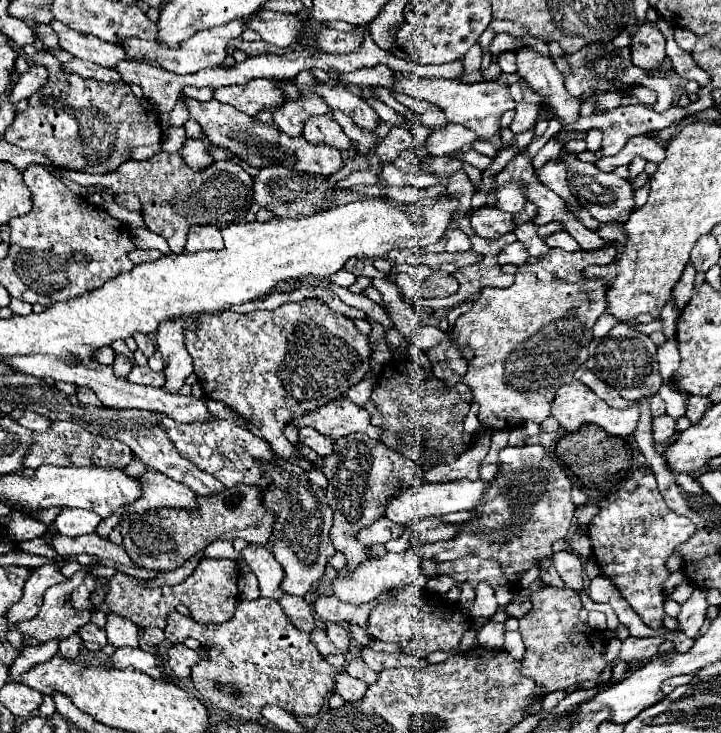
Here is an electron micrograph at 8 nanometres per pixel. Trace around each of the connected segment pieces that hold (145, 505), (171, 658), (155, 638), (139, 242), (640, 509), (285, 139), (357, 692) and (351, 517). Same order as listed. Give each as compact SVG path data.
M146 470L142 478L142 498L130 504L124 515L128 512L148 512L156 508L184 508L198 512L198 494L194 490L188 490L188 486L156 470Z
M174 644L168 650L168 666L172 668L172 672L178 678L190 678L190 668L194 662L200 662L206 656L206 652L202 648L198 650L190 650L184 644Z
M148 628L142 632L142 644L144 646L156 646L160 640L164 640L164 632L158 628Z
M138 228L138 230L134 230L132 242L136 244L136 248L144 248L144 250L152 250L152 248L154 248L154 250L160 250L164 256L172 254L172 250L168 248L166 240L164 240L162 236L158 236L158 234L150 232L148 228Z
M650 468L632 472L622 488L604 498L598 506L600 512L592 518L588 530L596 564L612 580L646 626L654 630L662 628L662 604L666 600L664 582L670 576L666 560L672 556L676 546L692 538L696 526L666 506Z
M184 96L184 106L190 112L190 118L202 126L204 136L218 148L230 150L244 166L266 168L266 166L288 166L298 172L310 172L320 176L332 176L342 168L342 154L332 146L312 146L304 138L292 138L280 132L274 124L262 124L258 118L240 114L236 108L222 104L218 100L198 102Z
M338 672L334 676L334 682L336 682L336 692L346 702L358 702L366 694L366 690L368 690L366 682L360 682L360 680L352 678L348 672Z
M352 434L334 442L334 452L322 458L322 472L328 478L328 488L324 492L334 512L330 540L334 548L346 556L346 568L354 570L360 562L368 558L356 534L364 526L384 516L384 506L388 504L388 498L394 498L396 494L400 494L400 490L408 486L420 484L418 464L398 450L384 446L384 442L380 440L372 440L364 434Z

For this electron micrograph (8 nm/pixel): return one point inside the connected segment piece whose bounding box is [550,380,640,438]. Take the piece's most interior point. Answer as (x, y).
(574, 404)

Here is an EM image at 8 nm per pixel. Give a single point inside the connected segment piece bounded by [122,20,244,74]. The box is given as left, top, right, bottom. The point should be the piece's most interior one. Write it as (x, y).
(207, 49)

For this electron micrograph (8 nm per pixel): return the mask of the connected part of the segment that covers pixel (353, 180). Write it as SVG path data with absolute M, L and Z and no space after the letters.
M354 172L348 178L338 181L337 185L342 188L348 188L352 184L376 184L376 182L378 182L378 176L376 174L370 174L370 172Z

